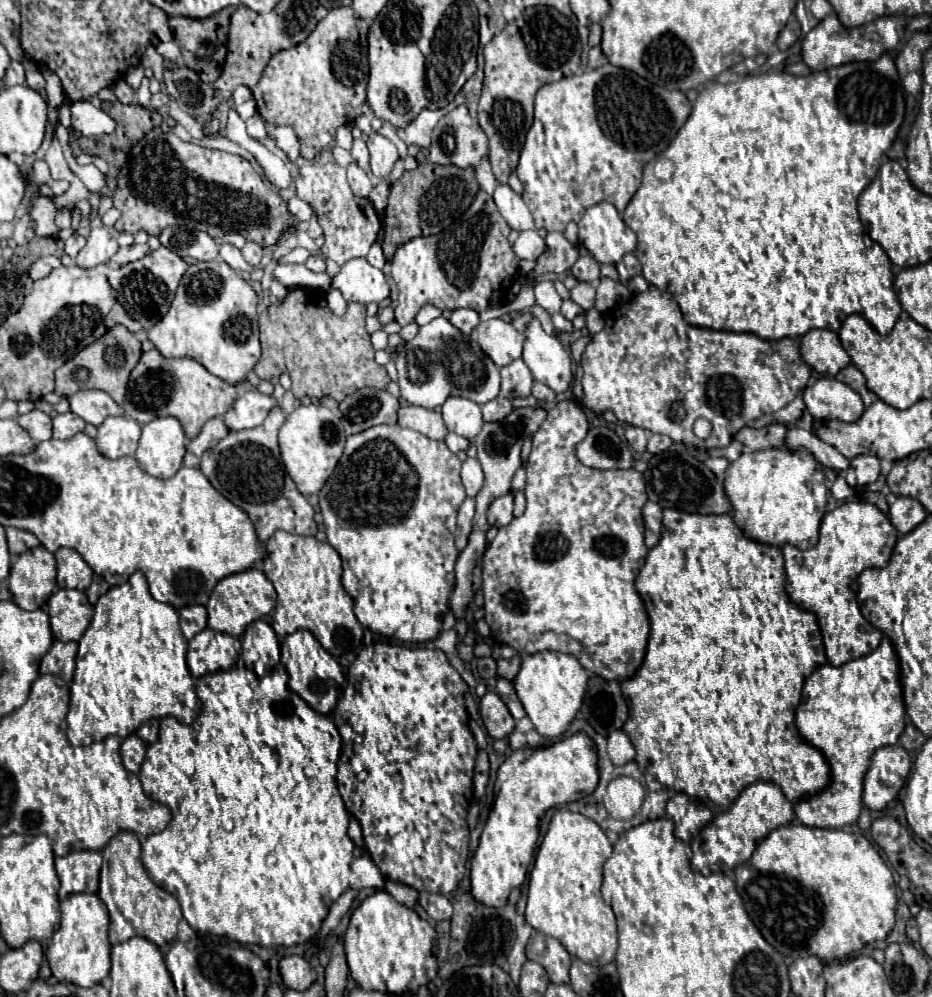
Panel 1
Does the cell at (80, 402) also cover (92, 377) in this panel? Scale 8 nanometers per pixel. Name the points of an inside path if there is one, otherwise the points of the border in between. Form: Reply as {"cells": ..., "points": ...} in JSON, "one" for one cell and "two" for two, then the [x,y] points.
{"cells":"two","points":[[66,400],[77,391],[101,390],[105,391],[105,393],[108,393],[111,396],[111,399],[115,400],[115,403],[122,404]]}

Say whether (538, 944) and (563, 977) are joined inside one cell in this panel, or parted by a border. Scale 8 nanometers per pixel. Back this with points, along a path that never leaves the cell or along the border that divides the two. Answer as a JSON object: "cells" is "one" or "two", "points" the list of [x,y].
{"cells":"one","points":[[548,962]]}

